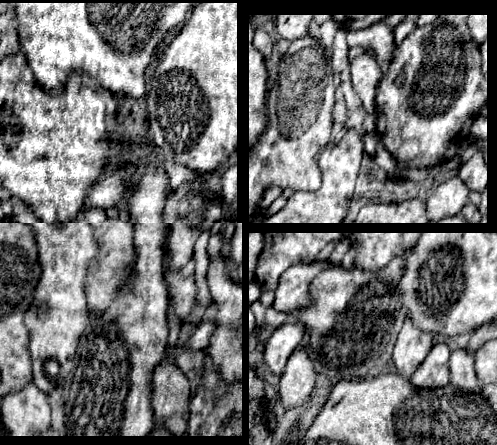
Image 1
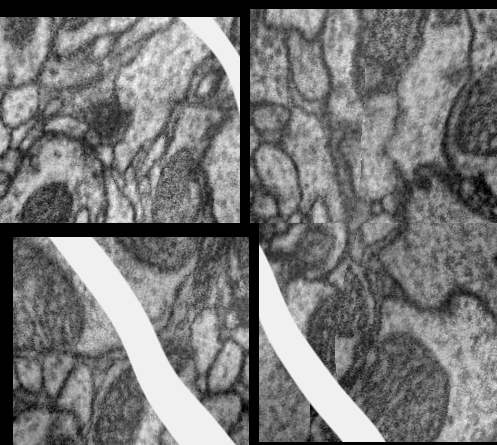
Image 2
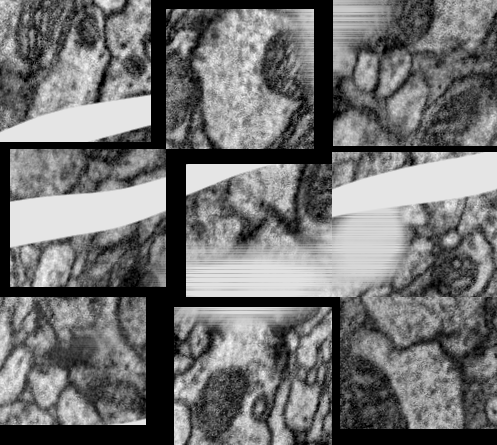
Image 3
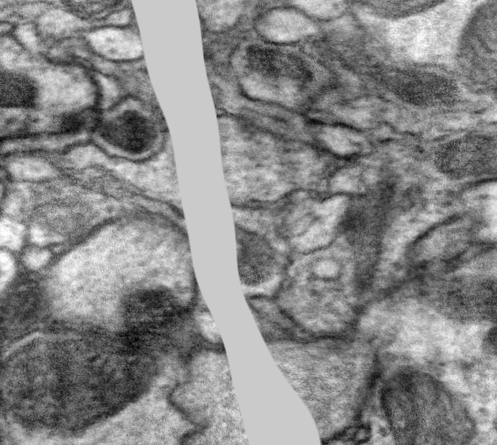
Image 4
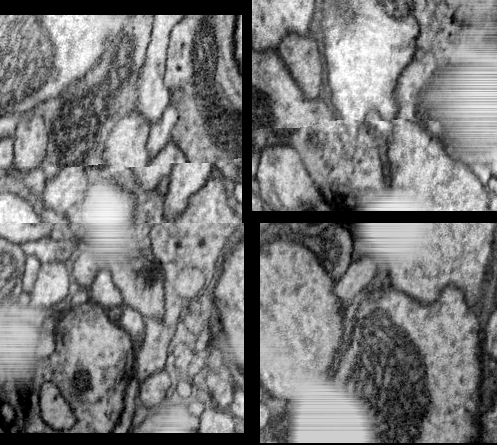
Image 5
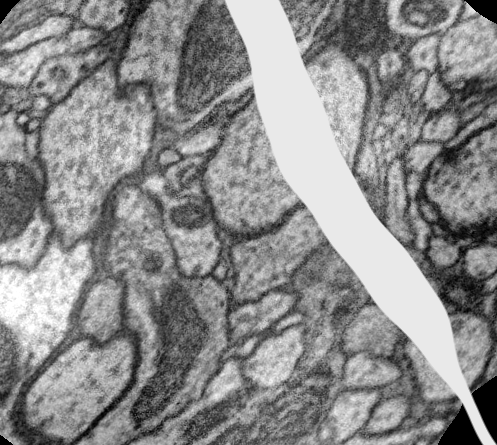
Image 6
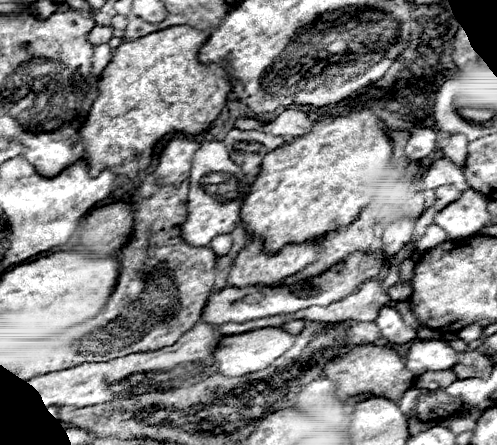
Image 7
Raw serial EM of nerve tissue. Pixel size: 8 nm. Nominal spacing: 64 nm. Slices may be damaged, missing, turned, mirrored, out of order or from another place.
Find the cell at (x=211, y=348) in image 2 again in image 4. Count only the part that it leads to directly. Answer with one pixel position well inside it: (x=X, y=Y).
(x=356, y=114)

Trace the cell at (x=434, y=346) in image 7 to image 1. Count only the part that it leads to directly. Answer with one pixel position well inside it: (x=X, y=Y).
(x=449, y=198)

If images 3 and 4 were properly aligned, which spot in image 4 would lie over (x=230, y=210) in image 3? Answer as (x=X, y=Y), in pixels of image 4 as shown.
(x=349, y=321)

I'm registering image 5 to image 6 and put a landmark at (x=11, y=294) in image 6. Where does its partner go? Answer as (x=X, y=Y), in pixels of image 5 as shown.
(x=387, y=38)

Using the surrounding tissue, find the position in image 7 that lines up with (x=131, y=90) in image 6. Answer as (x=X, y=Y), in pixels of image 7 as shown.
(x=221, y=50)

